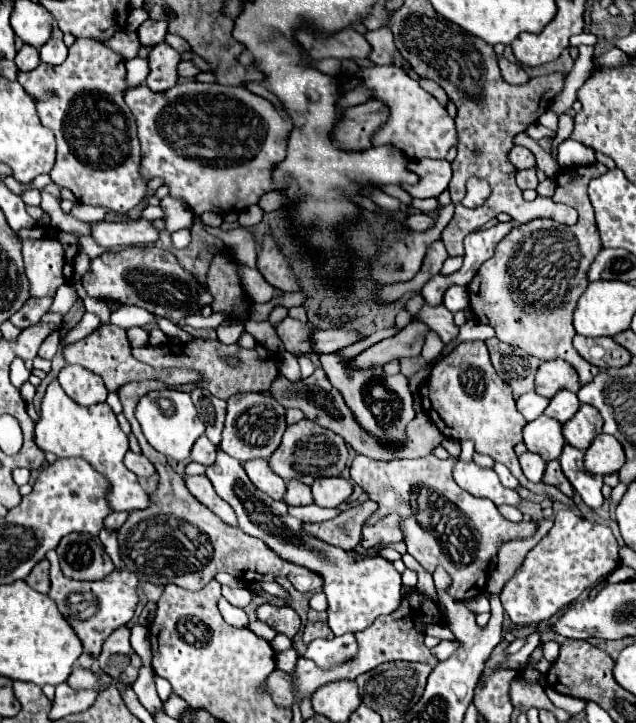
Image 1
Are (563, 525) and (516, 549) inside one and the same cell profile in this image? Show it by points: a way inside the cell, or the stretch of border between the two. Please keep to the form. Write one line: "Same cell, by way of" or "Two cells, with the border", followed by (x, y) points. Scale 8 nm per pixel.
Two cells, with the border (499, 594), (504, 589), (504, 585), (514, 577), (516, 571), (522, 566), (528, 551), (531, 551), (548, 535), (548, 531), (554, 525), (552, 518)

